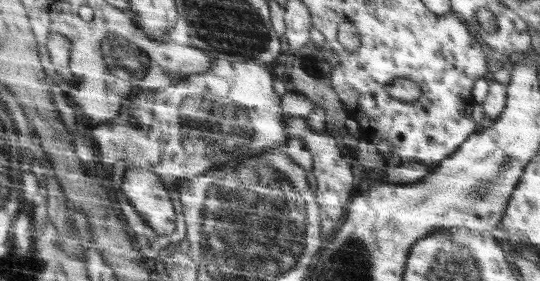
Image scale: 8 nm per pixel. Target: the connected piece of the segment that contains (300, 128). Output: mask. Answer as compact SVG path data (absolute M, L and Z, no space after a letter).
M304 116L290 117L288 132L290 132L290 138L302 140L306 144L306 148L310 150L313 159L313 172L317 182L318 204L321 205L322 212L327 218L337 221L338 218L342 218L342 214L350 202L352 190L354 190L354 180L352 180L352 170L350 170L348 160L344 158L344 154L338 148L338 142L328 134L328 130L318 133L308 128L308 122Z

